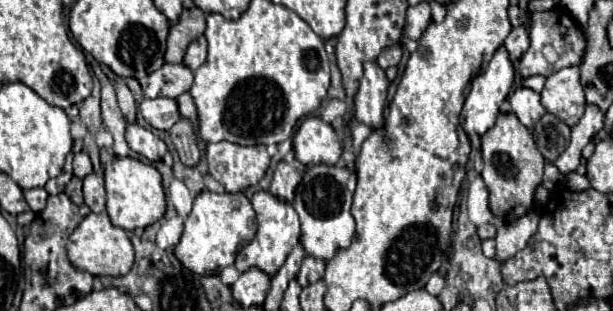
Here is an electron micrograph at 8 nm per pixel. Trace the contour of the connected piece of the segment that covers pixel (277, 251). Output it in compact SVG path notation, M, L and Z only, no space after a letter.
M259 191L253 195L251 205L255 209L257 215L257 235L253 237L253 241L249 241L235 259L235 267L243 273L245 269L261 269L263 273L267 273L269 277L273 277L277 273L277 269L285 263L289 251L299 243L299 217L293 209L291 203L283 203L277 197L273 197L267 191Z

